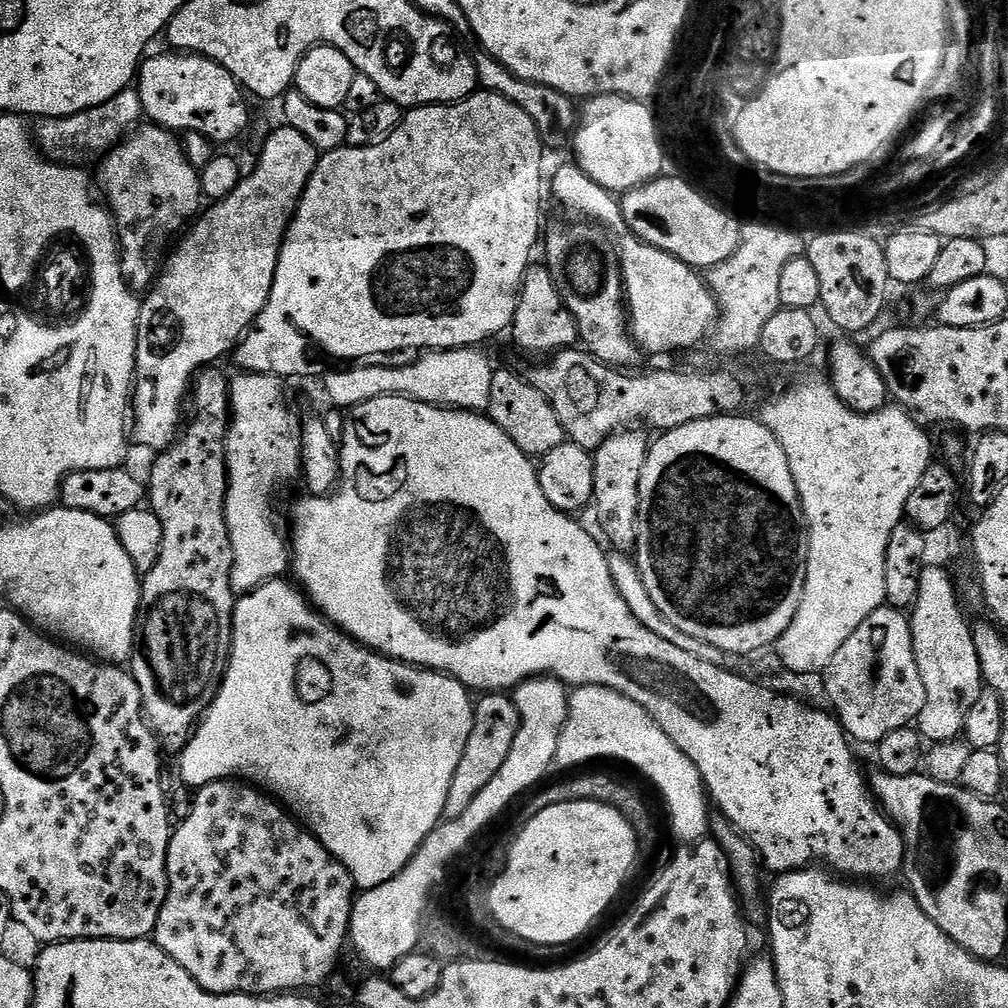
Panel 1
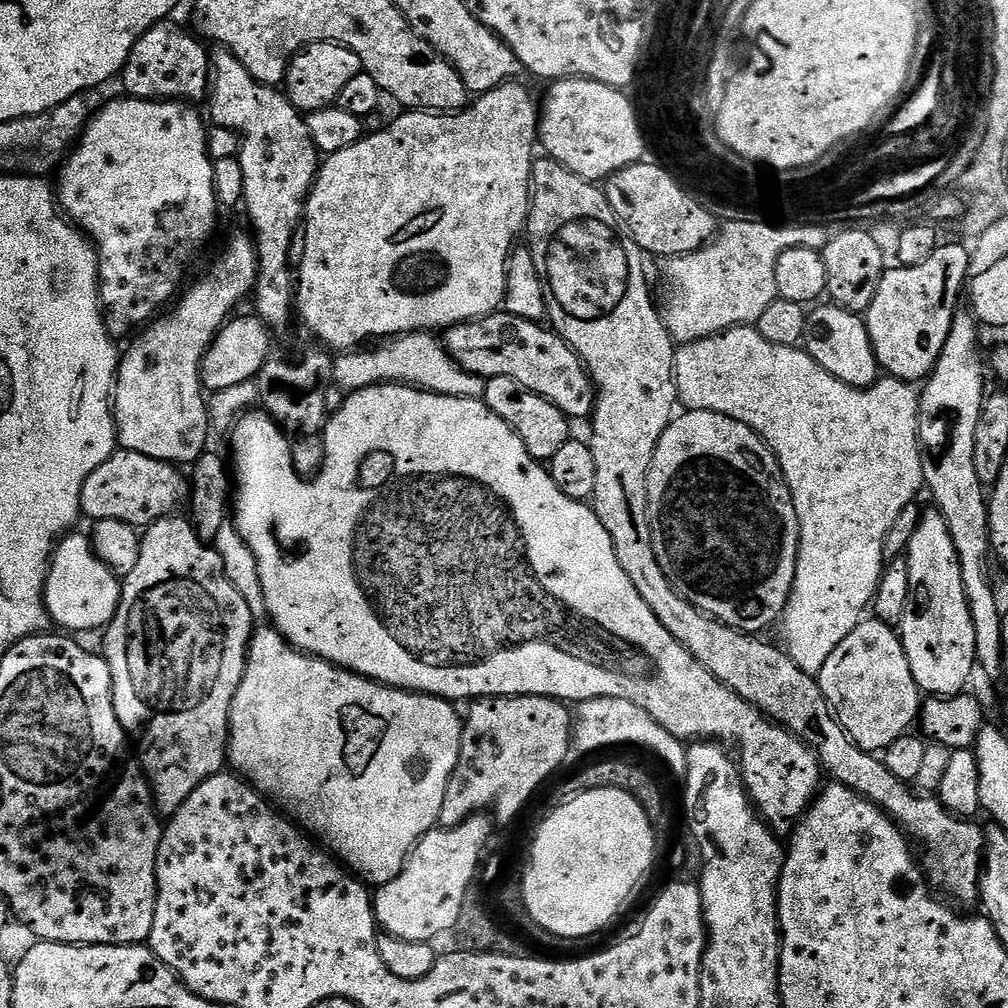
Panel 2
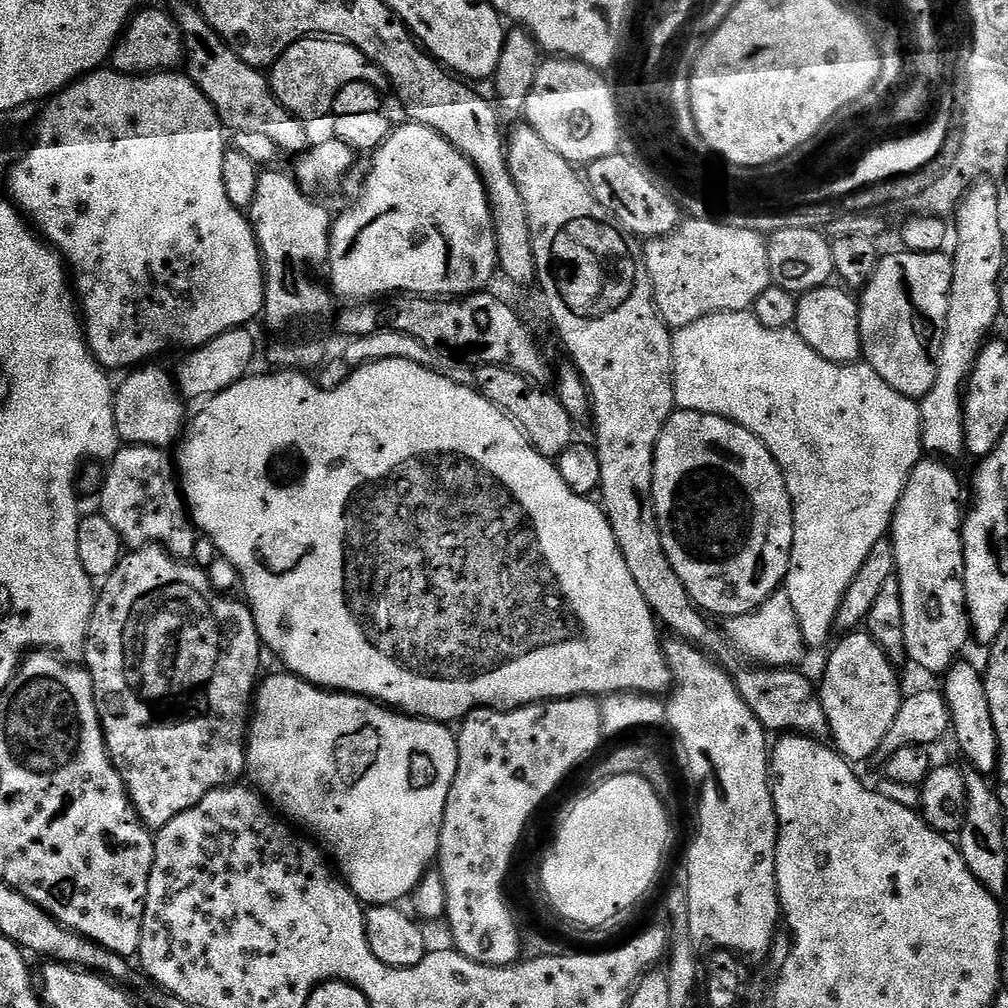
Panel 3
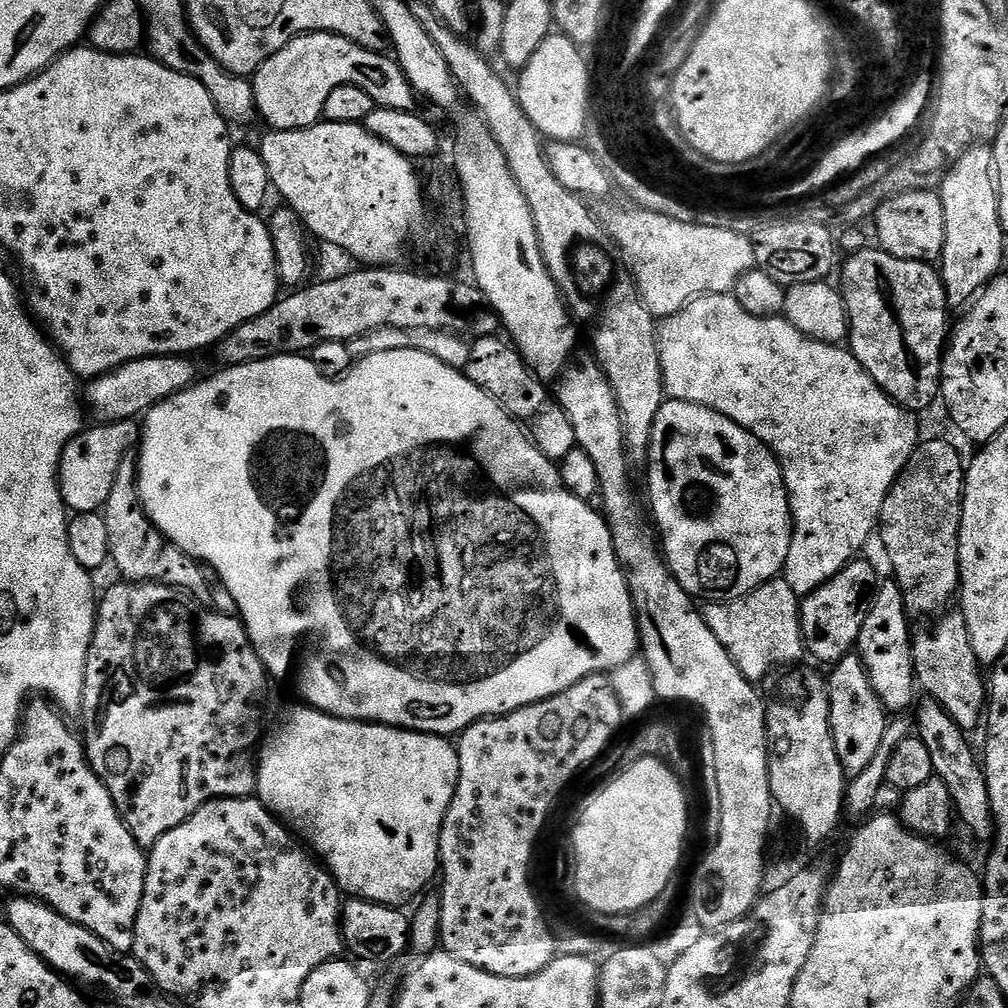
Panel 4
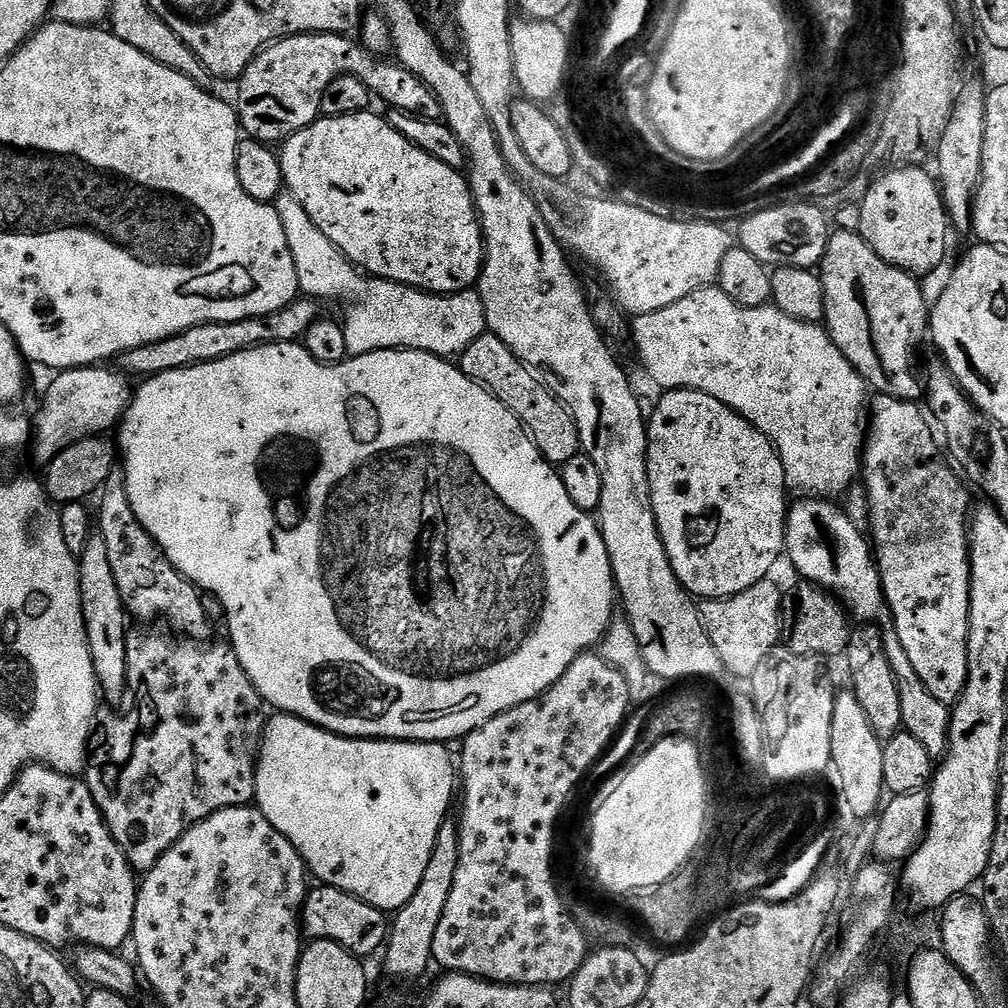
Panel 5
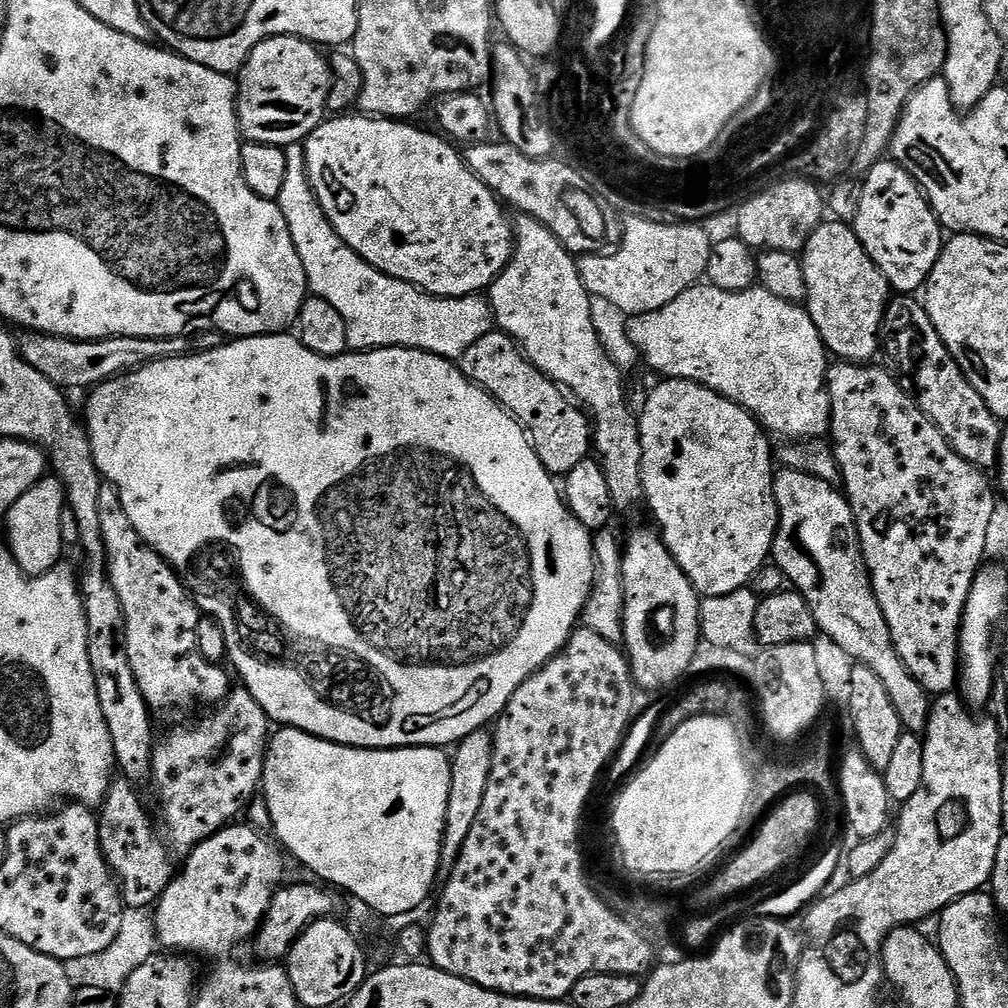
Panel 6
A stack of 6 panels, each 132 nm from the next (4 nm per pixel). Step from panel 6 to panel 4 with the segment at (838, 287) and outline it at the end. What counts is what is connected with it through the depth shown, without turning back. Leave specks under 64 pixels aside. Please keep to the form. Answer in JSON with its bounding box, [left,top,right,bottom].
[838,246,950,414]

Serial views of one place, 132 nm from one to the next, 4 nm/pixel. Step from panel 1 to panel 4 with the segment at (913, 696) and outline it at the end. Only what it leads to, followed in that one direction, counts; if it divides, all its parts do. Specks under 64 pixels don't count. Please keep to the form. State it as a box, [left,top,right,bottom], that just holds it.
[826,655,890,778]

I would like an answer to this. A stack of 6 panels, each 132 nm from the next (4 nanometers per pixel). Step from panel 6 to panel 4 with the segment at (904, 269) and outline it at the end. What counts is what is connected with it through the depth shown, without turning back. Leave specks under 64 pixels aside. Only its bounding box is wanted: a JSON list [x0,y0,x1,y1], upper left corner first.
[874,191,946,261]

